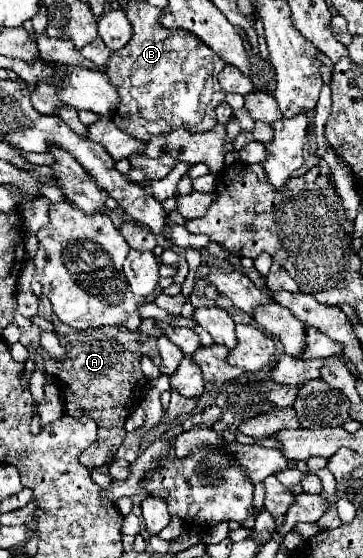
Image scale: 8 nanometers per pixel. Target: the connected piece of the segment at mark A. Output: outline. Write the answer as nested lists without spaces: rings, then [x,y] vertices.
[[[39,296],[39,316],[43,316],[45,320],[53,322],[55,331],[58,334],[67,335],[69,342],[73,344],[67,350],[65,360],[59,364],[55,360],[49,358],[49,362],[45,362],[47,372],[51,372],[51,376],[57,378],[61,394],[63,394],[63,402],[65,402],[65,414],[69,416],[89,416],[97,422],[97,442],[93,446],[89,446],[87,450],[81,452],[79,462],[87,468],[101,468],[101,466],[109,466],[115,460],[117,448],[123,442],[125,436],[125,420],[129,416],[129,412],[133,410],[133,406],[137,404],[137,392],[145,390],[145,376],[141,372],[139,360],[141,356],[157,356],[157,338],[151,338],[147,334],[143,334],[141,330],[133,330],[133,332],[125,332],[125,328],[87,328],[85,332],[77,332],[73,328],[63,324],[57,319],[49,298],[47,296]]]

